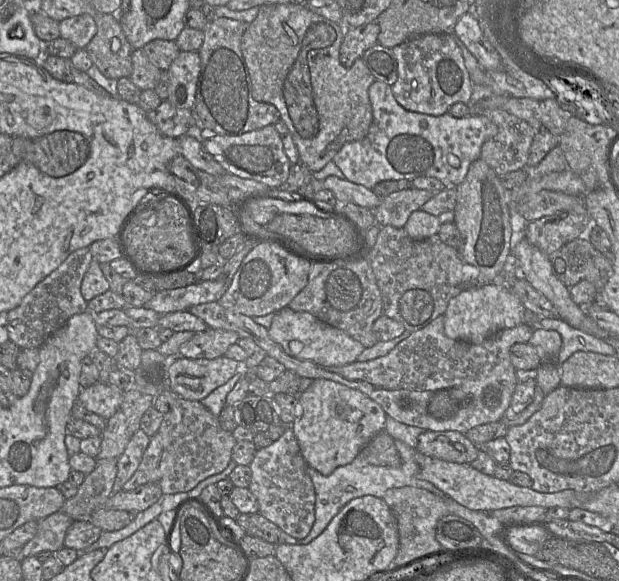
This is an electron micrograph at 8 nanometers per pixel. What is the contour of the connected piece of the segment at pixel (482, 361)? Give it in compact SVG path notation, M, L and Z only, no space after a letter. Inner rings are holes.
M218 301L198 304L188 311L203 320L208 328L233 331L239 338L252 339L268 356L301 378L329 379L359 390L398 422L425 431L457 431L463 434L479 425L501 419L518 384L516 370L510 360L510 349L514 344L527 343L534 332L531 325L520 324L503 329L480 344L473 344L448 338L442 315L424 328L410 333L385 356L344 366L325 366L288 355L270 337L268 329L257 324L252 317L224 308Z

